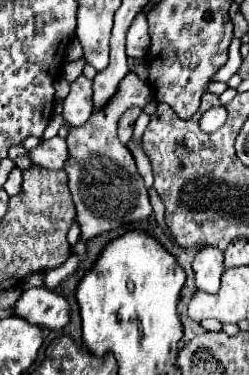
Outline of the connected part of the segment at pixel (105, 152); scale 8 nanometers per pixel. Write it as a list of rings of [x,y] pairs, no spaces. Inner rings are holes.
[[[129,73],[123,79],[117,95],[113,97],[113,103],[105,107],[105,115],[93,115],[93,119],[89,119],[83,127],[73,127],[67,135],[69,163],[65,165],[65,171],[69,175],[69,191],[77,207],[77,223],[81,225],[83,241],[89,241],[107,231],[115,231],[117,227],[123,227],[127,223],[145,221],[153,215],[149,193],[137,171],[135,159],[129,149],[121,147],[115,133],[117,119],[129,107],[143,110],[149,103],[149,97],[153,97],[151,87],[135,73]],[[89,123],[97,123],[97,127],[89,131]]]

